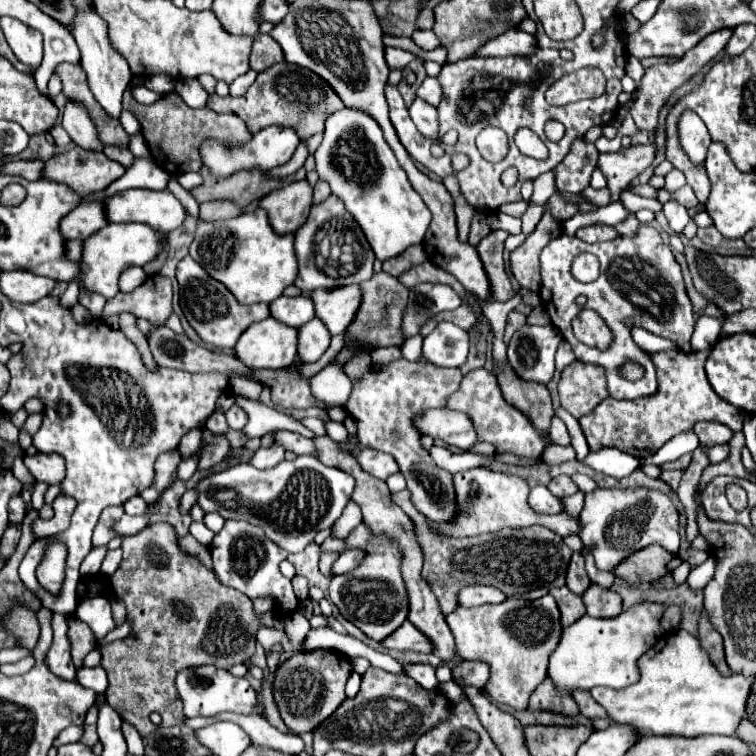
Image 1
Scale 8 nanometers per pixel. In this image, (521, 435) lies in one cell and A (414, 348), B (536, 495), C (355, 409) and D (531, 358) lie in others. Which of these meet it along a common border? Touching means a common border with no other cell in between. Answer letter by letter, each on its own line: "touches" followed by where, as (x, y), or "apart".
A: apart
B: apart
C: touches (453, 391)
D: apart

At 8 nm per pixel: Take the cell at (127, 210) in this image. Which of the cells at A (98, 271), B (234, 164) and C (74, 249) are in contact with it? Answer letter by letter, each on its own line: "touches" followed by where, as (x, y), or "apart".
A: touches (140, 223)
B: apart
C: apart

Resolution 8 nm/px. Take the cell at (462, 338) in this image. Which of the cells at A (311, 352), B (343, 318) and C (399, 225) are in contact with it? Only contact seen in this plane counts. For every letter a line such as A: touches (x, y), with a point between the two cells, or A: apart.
A: apart
B: apart
C: apart

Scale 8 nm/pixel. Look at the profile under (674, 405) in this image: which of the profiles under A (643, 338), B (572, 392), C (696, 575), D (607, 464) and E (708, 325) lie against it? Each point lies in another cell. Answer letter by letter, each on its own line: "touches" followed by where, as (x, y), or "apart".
A: touches (665, 349)
B: touches (593, 409)
C: apart
D: touches (618, 449)
E: touches (701, 349)

